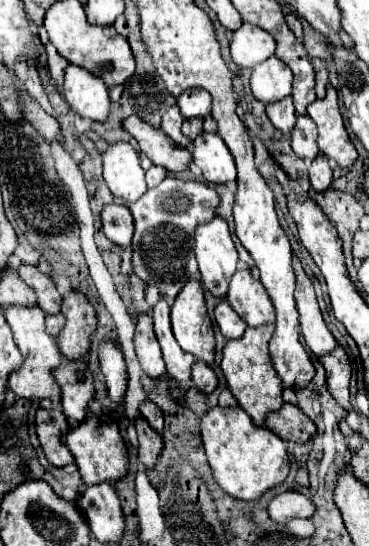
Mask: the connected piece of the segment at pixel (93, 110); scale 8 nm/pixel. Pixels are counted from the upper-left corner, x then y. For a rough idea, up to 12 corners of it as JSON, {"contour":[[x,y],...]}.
{"contour":[[83,67],[63,73],[63,97],[87,119],[105,121],[109,89]]}

